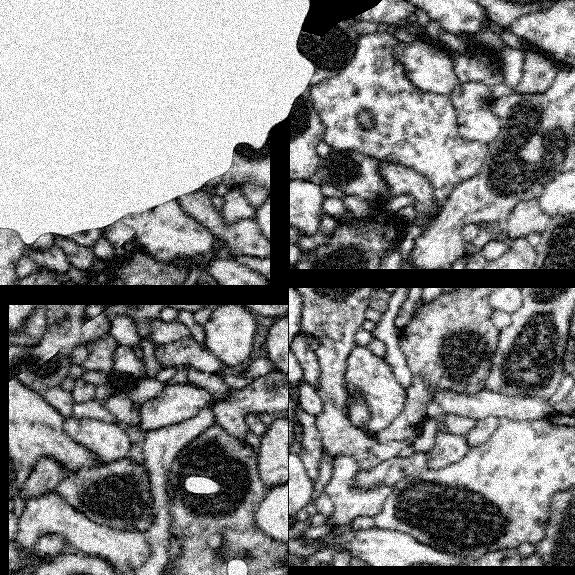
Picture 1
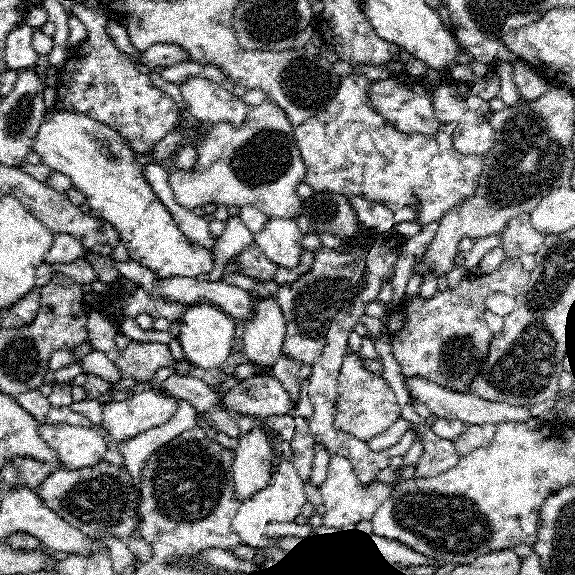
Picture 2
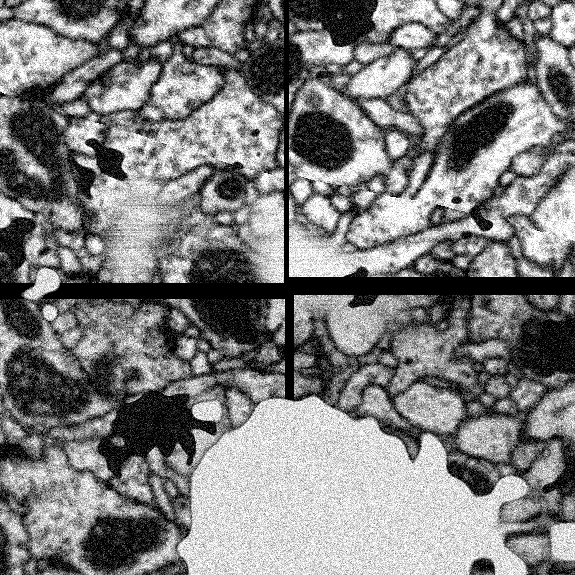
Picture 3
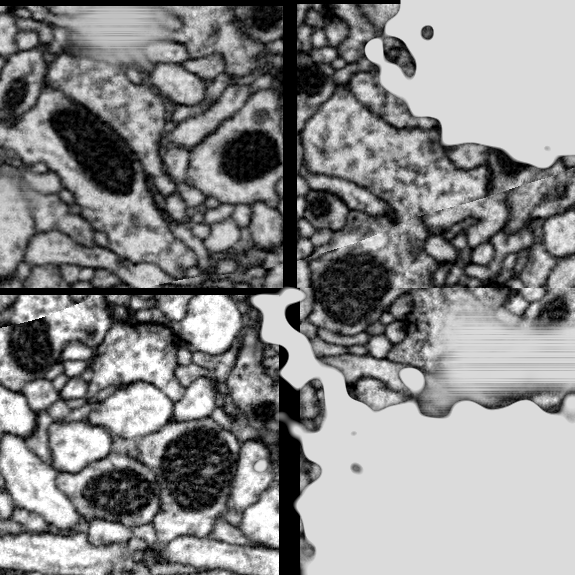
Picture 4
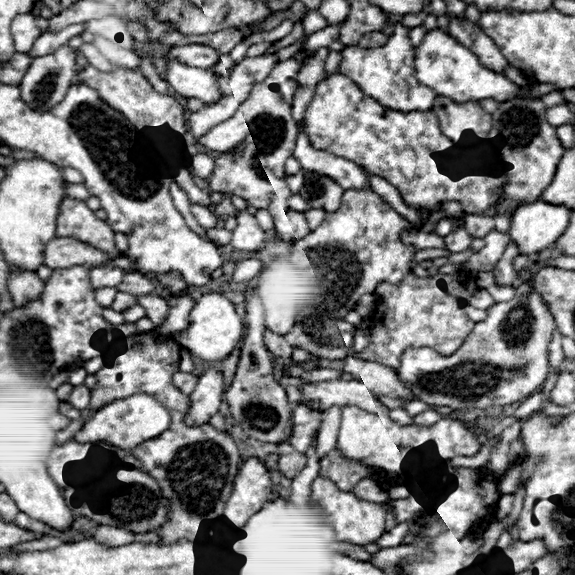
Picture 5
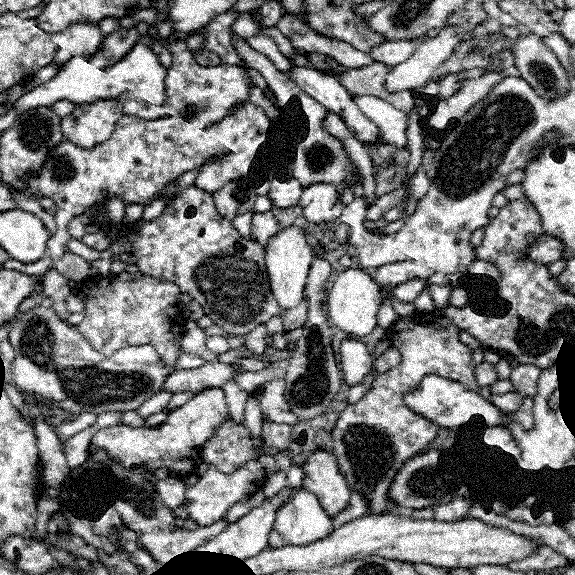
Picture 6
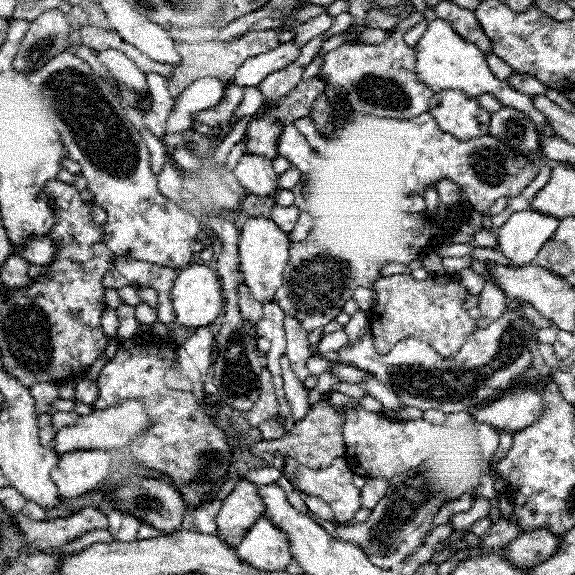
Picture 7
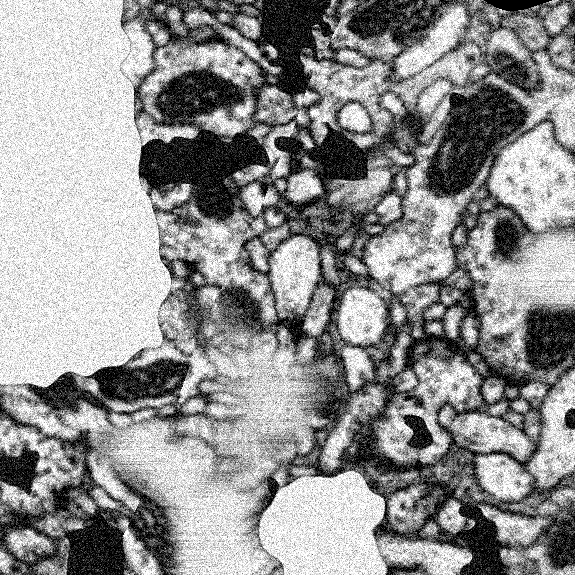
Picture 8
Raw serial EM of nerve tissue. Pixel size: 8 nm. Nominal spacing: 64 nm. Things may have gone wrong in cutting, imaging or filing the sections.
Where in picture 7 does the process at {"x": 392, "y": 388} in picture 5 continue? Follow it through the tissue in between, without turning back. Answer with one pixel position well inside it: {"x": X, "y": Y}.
{"x": 347, "y": 374}

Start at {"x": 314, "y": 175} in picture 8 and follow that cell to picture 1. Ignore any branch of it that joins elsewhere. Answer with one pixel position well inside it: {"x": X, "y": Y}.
{"x": 300, "y": 203}

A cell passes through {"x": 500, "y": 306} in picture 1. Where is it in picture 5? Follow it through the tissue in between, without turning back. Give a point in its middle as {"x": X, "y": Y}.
{"x": 481, "y": 300}

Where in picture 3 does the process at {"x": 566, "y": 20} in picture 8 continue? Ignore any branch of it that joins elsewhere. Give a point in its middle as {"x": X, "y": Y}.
{"x": 566, "y": 18}

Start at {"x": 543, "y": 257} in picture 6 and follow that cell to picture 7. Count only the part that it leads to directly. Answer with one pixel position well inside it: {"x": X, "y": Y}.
{"x": 38, "y": 251}

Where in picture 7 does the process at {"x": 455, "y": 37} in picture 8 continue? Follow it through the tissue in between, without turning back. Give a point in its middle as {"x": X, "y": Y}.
{"x": 152, "y": 40}

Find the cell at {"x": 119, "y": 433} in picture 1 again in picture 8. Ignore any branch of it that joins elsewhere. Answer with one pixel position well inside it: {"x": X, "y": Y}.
{"x": 498, "y": 476}

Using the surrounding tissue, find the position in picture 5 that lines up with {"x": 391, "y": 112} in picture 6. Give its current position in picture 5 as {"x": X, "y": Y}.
{"x": 204, "y": 116}

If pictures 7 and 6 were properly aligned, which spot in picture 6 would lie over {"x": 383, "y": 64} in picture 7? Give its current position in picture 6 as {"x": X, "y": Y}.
{"x": 195, "y": 84}

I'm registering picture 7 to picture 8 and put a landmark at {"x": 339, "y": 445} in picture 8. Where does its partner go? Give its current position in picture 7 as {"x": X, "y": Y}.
{"x": 238, "y": 444}

